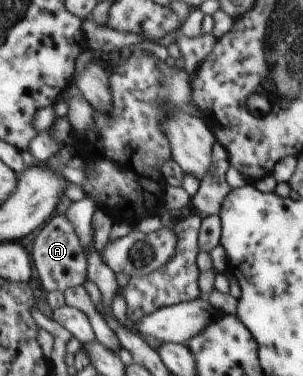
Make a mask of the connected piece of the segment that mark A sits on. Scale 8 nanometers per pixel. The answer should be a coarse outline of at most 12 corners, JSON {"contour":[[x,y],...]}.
{"contour":[[67,215],[36,236],[32,261],[43,287],[87,280],[86,248]]}

